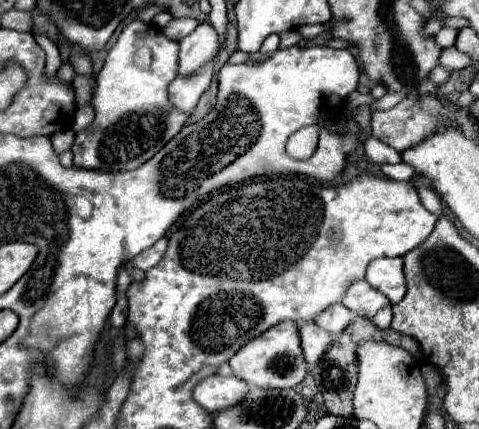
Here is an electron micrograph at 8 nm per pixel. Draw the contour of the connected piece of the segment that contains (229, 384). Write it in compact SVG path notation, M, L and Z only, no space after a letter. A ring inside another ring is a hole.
M210 375L194 387L194 401L208 413L218 413L220 409L236 405L246 395L246 391L248 385L238 377Z

